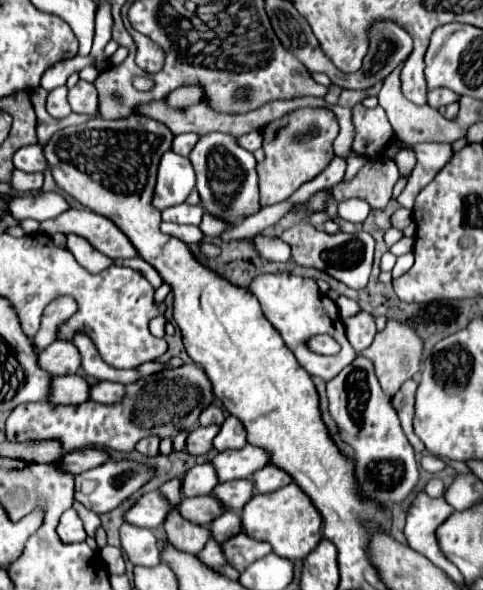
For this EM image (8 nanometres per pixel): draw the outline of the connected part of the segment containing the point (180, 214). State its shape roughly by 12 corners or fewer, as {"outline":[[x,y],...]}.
{"outline":[[178,204],[162,212],[164,222],[202,222],[204,208]]}

